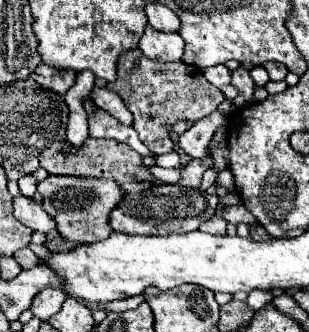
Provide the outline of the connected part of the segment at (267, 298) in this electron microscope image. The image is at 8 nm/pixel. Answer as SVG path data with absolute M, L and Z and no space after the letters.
M256 289L256 291L252 291L250 295L248 295L248 305L254 309L254 311L260 311L264 305L270 303L272 301L272 291L262 291L262 289Z

